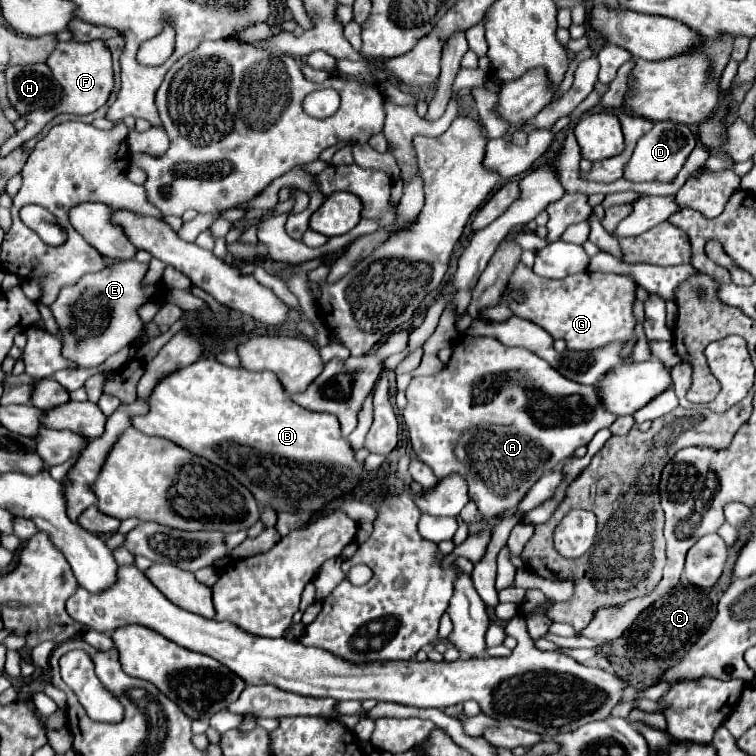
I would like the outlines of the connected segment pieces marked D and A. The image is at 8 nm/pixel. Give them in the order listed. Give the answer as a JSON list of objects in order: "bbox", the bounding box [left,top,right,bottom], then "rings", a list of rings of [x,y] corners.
[{"bbox":[624,121,696,181],"rings":[[[672,121],[654,123],[654,127],[638,139],[638,145],[632,153],[630,163],[626,165],[624,177],[630,181],[672,181],[674,175],[682,169],[688,155],[696,147],[696,137],[686,125],[678,125]]]},{"bbox":[402,333,616,521],"rings":[[[468,333],[458,339],[442,371],[410,381],[406,397],[408,407],[402,417],[408,425],[414,453],[432,467],[438,479],[460,473],[468,483],[470,501],[476,503],[484,521],[514,511],[542,475],[568,459],[578,447],[586,447],[600,429],[616,421],[616,415],[600,405],[594,385],[580,385],[562,377],[536,353],[524,347],[504,347],[498,339],[474,337]]]}]

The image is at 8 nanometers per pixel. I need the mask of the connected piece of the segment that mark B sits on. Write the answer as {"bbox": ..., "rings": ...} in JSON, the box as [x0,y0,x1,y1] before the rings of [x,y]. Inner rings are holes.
{"bbox":[132,357,368,535],"rings":[[[214,357],[200,359],[172,375],[164,375],[148,395],[146,403],[150,407],[148,413],[134,415],[132,427],[144,435],[164,437],[230,471],[252,491],[262,507],[272,507],[278,513],[276,529],[280,535],[288,535],[292,529],[306,525],[312,513],[322,511],[328,501],[352,491],[354,485],[368,477],[362,463],[356,463],[348,439],[340,435],[338,419],[330,413],[312,413],[296,405],[282,389],[278,377],[270,371],[252,373],[244,367],[226,367]]]}

